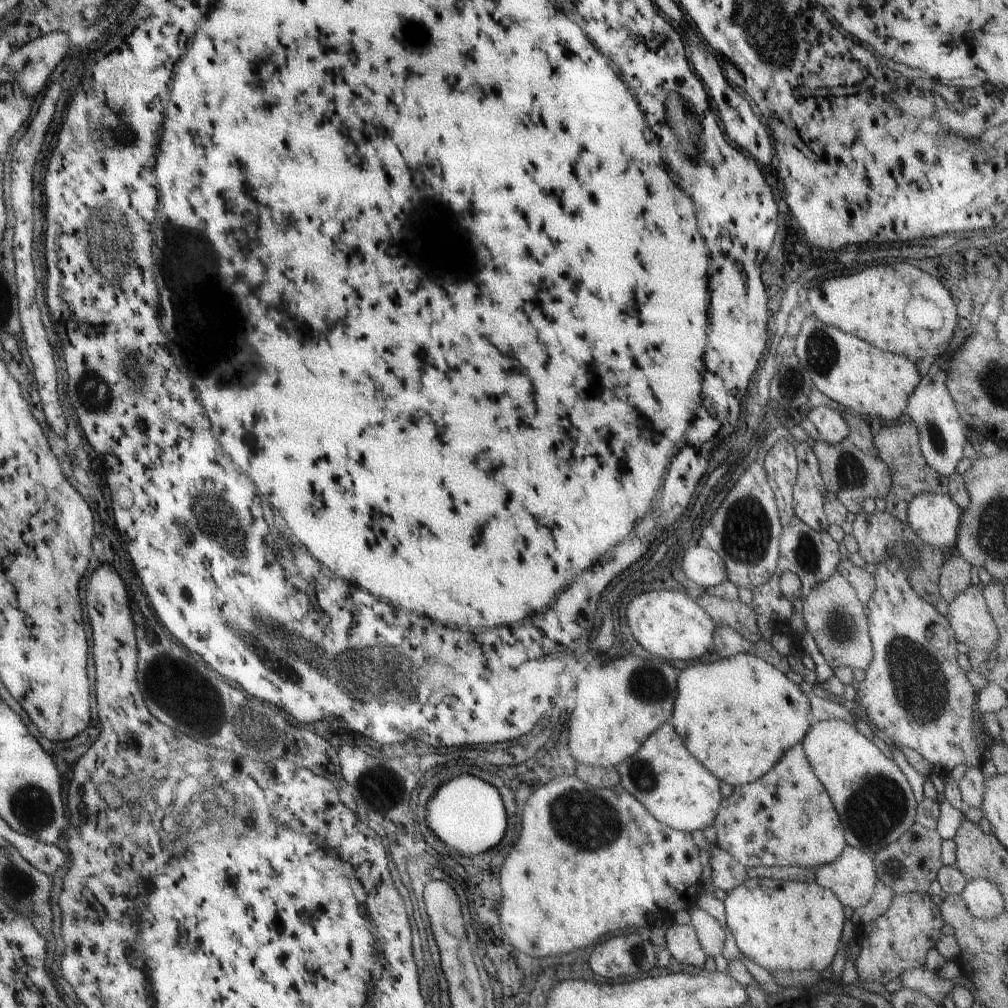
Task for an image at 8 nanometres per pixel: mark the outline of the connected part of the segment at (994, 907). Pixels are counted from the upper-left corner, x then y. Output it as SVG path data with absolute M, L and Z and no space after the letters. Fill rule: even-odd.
M969 880L958 895L975 918L988 919L1004 911L1003 895L988 880Z

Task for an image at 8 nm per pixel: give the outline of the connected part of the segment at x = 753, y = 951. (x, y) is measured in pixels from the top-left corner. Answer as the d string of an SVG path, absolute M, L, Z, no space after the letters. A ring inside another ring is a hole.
M745 877L726 892L723 904L725 924L747 960L770 973L828 970L844 921L843 906L829 889L817 883Z

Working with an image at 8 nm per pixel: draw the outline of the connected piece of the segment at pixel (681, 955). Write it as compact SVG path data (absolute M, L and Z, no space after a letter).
M672 923L664 932L664 948L670 956L679 963L689 966L702 967L706 954L700 947L694 928L691 925Z

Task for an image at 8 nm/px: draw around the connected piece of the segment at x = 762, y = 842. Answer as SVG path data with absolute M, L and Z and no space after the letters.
M799 743L789 747L757 780L733 787L731 794L721 799L712 825L716 832L714 846L725 850L746 869L751 866L815 868L835 860L847 845L831 799L814 775Z

